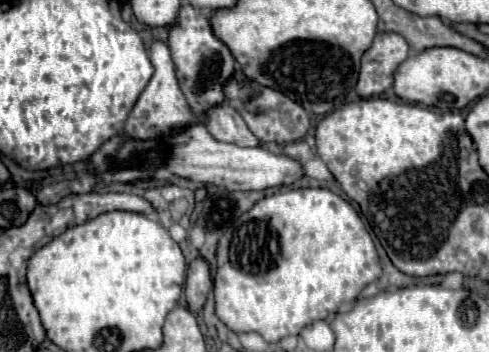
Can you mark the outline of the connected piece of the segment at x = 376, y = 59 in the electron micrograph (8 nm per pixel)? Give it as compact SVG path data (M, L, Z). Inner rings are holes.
M379 32L373 46L361 58L361 74L357 92L361 98L383 94L393 84L393 74L401 62L409 56L409 44L405 38L393 32Z

